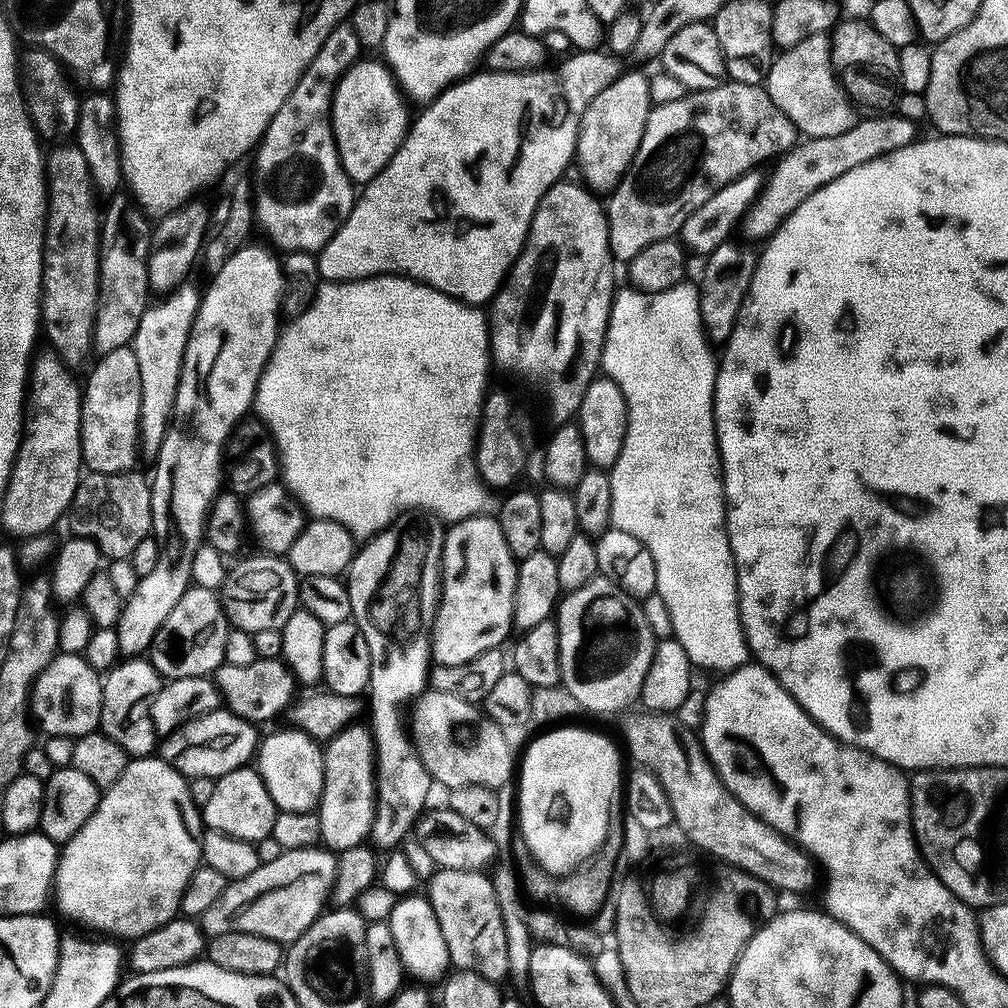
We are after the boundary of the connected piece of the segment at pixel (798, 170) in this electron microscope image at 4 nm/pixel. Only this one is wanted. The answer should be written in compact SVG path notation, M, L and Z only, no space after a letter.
M868 114L857 119L846 134L834 134L834 138L808 138L797 143L779 159L776 170L767 179L766 185L757 200L749 208L742 221L742 232L748 236L767 238L814 190L834 182L834 178L842 178L854 166L862 166L862 162L870 162L879 156L890 154L894 150L902 150L902 146L911 144L917 139L917 121L907 120L899 114Z

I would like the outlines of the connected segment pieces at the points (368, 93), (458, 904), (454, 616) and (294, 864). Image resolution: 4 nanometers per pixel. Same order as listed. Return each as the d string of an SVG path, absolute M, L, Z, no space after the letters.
M361 58L352 64L338 82L332 99L332 133L340 164L356 186L367 184L386 167L393 154L400 149L400 143L410 127L405 97L396 77L387 63L377 60Z
M438 870L427 881L426 897L446 938L451 963L459 971L472 971L484 979L500 982L509 975L510 950L506 948L506 926L496 897L496 888L483 871Z
M495 515L458 520L445 531L440 605L432 626L432 658L436 664L458 666L505 643L508 631L514 628L517 565Z
M323 846L290 849L283 851L274 862L266 862L254 870L254 874L246 874L246 878L231 881L222 890L218 902L213 902L210 910L198 918L204 929L205 937L218 934L262 934L262 938L277 940L279 944L291 945L304 931L325 911L324 903L333 895L337 880L337 857Z

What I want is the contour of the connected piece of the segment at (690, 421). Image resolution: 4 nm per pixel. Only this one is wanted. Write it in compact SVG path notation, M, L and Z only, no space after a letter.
M685 282L676 284L670 290L661 292L641 292L639 288L631 286L621 287L612 298L612 309L608 319L608 329L604 335L604 349L600 359L603 375L613 380L622 390L622 398L626 398L628 407L628 425L626 438L622 442L622 450L616 459L616 465L610 470L612 478L612 522L611 527L626 530L626 534L634 534L646 550L650 550L650 558L654 558L656 571L656 591L666 602L666 610L670 610L673 637L682 650L690 658L693 669L705 668L708 672L727 674L736 668L749 663L750 653L748 640L744 637L744 627L740 621L740 599L738 598L738 578L736 577L736 563L734 554L730 550L728 530L726 524L726 505L724 502L724 477L720 466L720 447L716 441L716 419L712 409L712 399L716 389L716 369L718 367L717 353L712 353L713 345L704 330L702 314L700 313L700 289L695 283Z

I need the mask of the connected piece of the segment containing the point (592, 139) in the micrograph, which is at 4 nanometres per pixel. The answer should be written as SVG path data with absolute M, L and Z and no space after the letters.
M628 70L621 71L616 81L588 103L580 123L575 159L578 164L580 160L580 168L585 176L583 179L593 189L611 190L620 183L642 142L644 127L653 107L651 79L640 72Z

